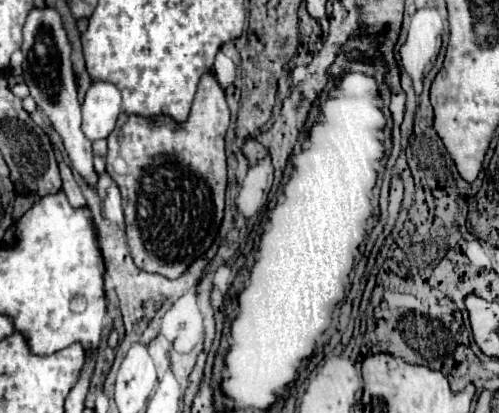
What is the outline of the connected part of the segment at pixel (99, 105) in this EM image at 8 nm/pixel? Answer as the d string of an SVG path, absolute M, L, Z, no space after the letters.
M92 81L82 103L82 131L90 141L104 139L120 115L120 89L108 81Z

